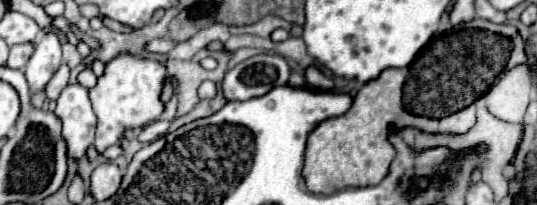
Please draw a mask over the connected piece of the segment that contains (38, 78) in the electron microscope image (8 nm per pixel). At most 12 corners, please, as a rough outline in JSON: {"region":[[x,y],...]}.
{"region":[[54,32],[34,46],[26,66],[30,90],[42,90],[62,64]]}

